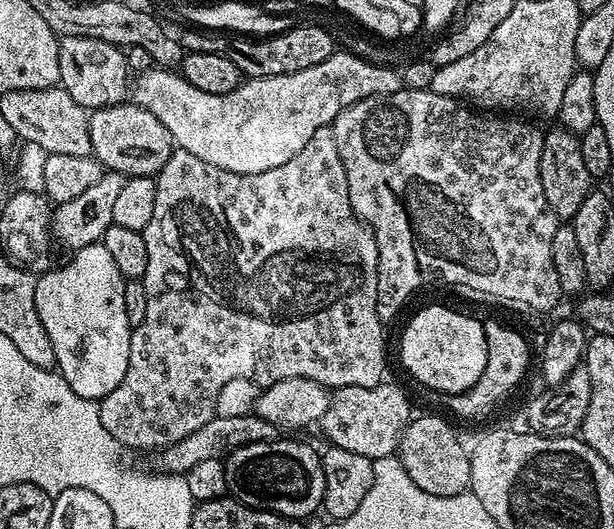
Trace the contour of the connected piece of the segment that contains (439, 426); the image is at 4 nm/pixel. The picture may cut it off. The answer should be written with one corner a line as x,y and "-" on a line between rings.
439,416
414,417
401,434
397,454
408,477
427,494
453,497
470,487
468,451
463,448
450,424

